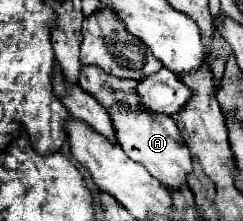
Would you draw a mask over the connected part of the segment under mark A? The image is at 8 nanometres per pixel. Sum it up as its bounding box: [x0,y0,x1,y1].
[110,109,192,191]

